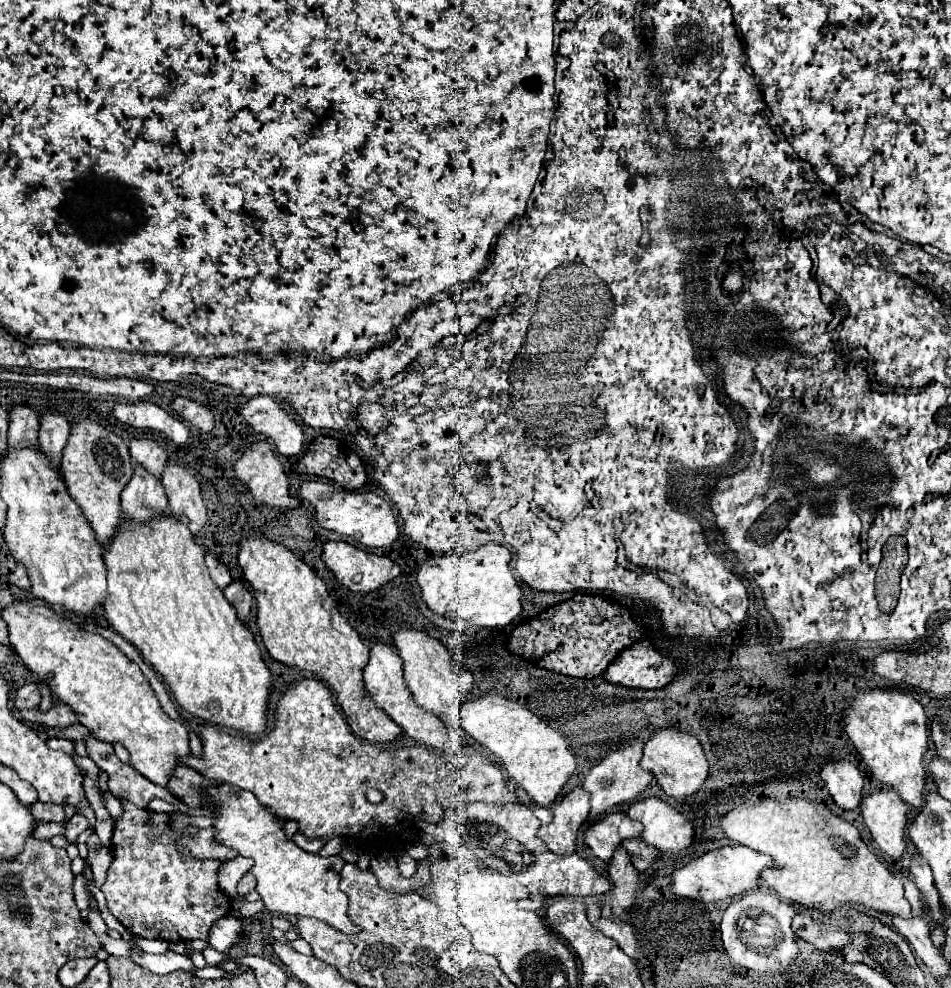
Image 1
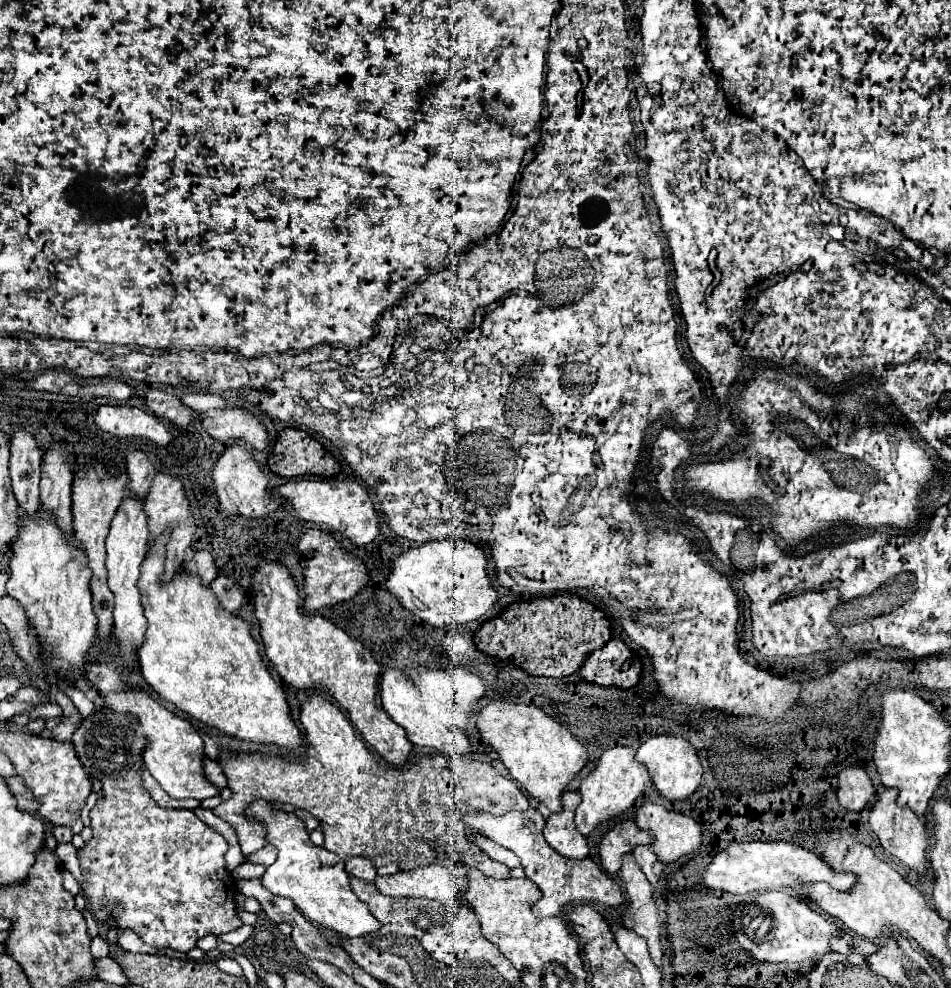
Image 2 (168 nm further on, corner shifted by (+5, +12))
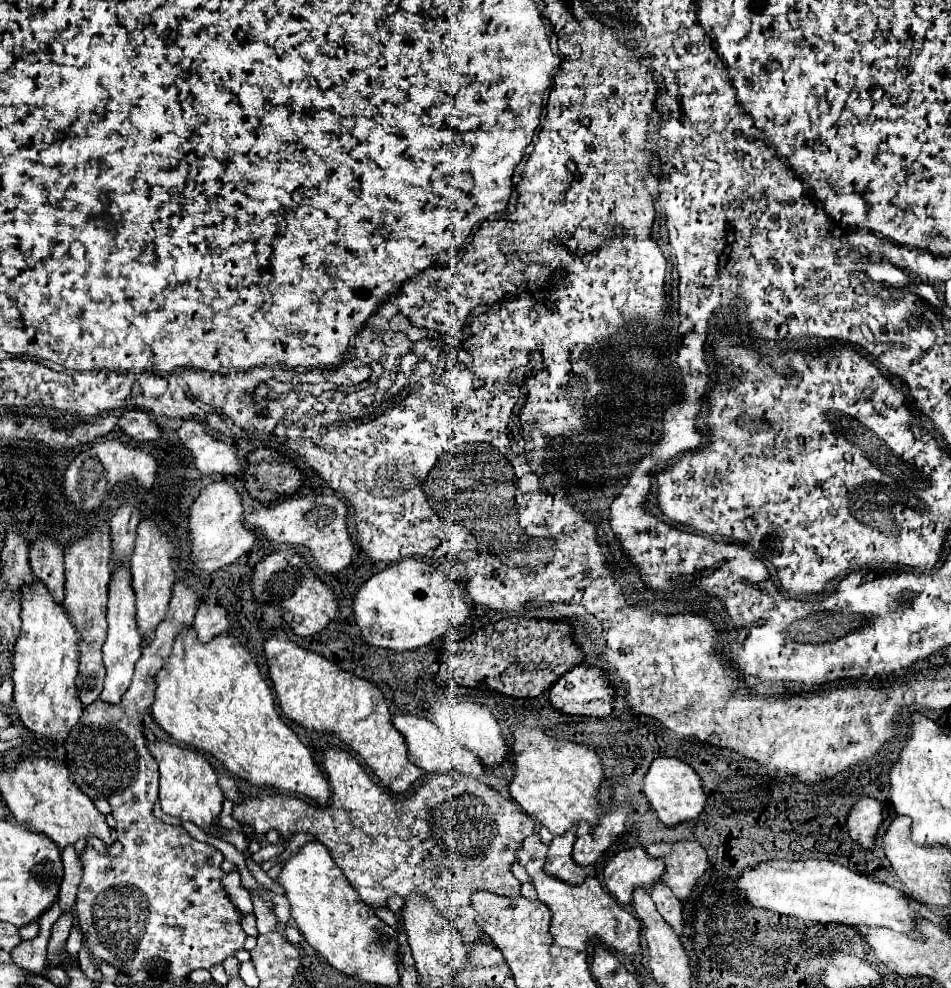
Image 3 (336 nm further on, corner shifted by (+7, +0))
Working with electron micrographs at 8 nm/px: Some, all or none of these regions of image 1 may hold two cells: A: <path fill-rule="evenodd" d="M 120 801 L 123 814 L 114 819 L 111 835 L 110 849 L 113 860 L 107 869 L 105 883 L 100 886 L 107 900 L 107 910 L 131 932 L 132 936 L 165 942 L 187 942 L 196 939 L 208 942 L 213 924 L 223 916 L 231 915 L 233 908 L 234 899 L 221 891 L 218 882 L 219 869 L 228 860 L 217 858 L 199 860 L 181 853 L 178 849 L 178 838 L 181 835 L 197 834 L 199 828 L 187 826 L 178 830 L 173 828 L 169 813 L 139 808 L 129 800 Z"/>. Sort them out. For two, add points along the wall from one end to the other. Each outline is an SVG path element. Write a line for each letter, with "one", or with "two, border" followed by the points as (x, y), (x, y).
A: one

